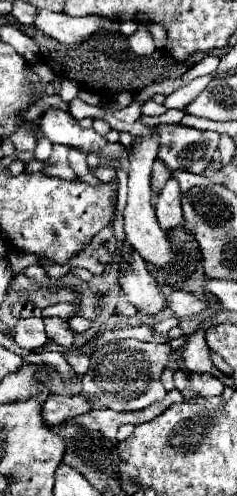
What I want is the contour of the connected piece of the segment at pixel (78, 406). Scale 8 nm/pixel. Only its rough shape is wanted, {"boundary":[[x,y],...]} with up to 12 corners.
{"boundary":[[48,396],[42,416],[48,426],[90,412],[84,396]]}

